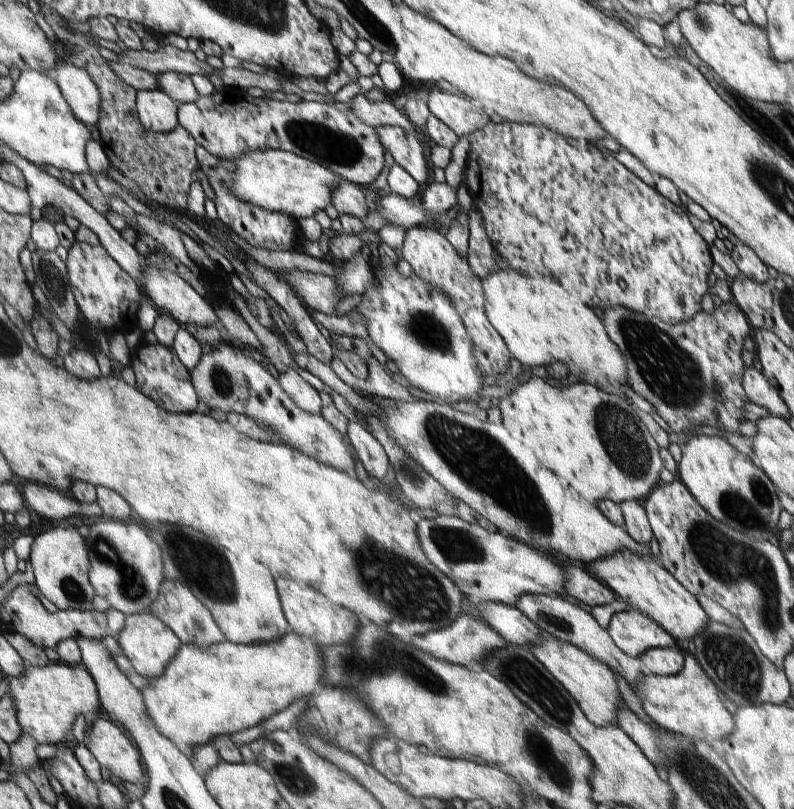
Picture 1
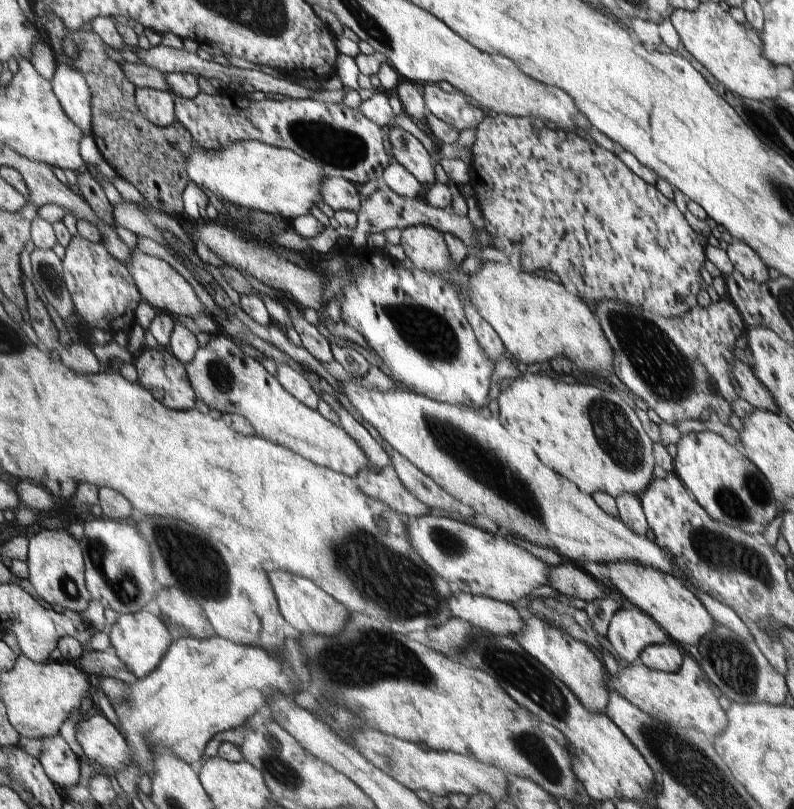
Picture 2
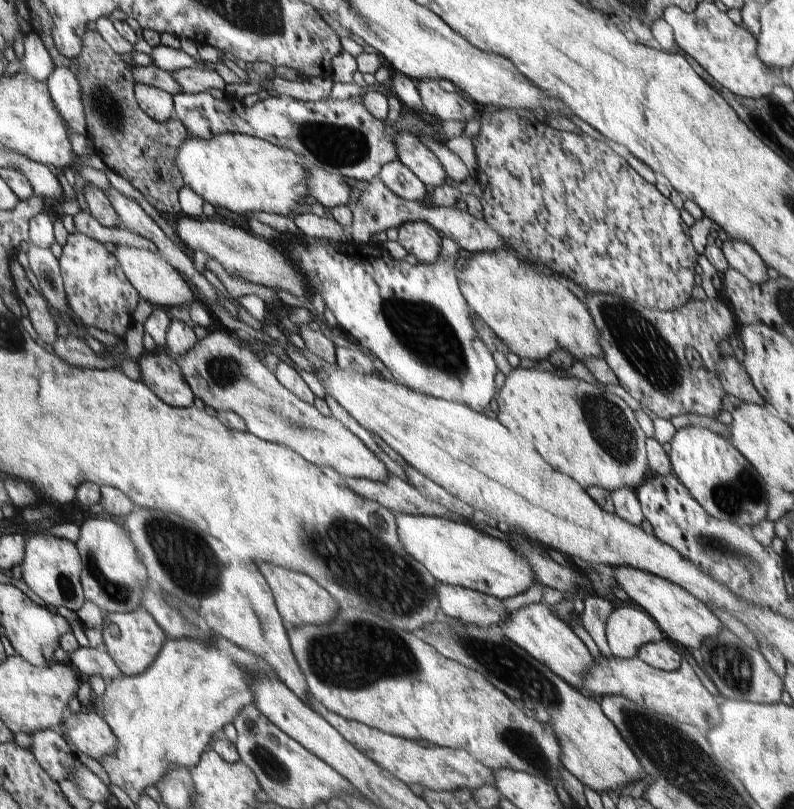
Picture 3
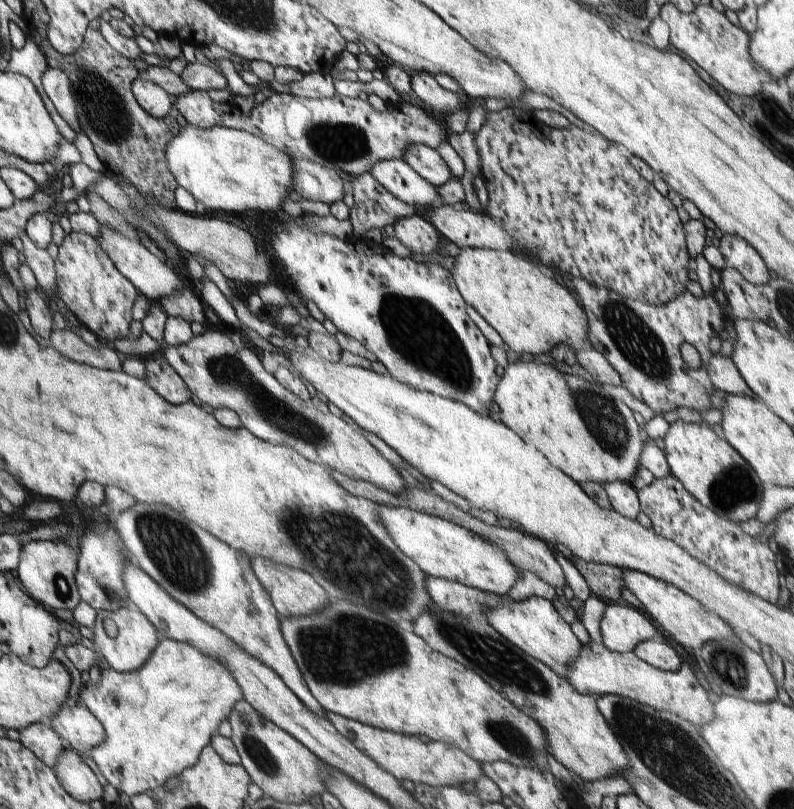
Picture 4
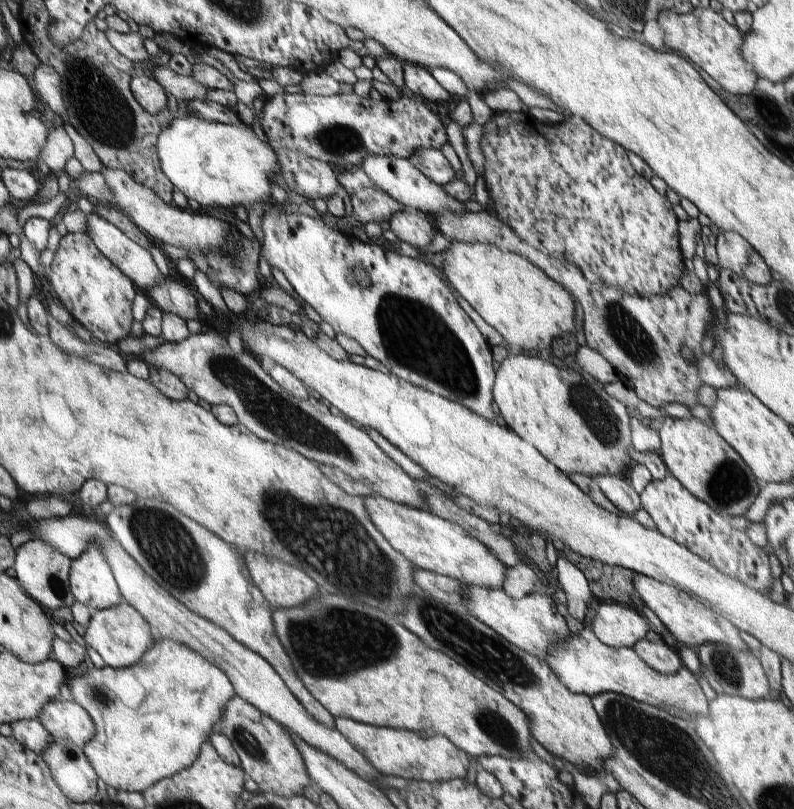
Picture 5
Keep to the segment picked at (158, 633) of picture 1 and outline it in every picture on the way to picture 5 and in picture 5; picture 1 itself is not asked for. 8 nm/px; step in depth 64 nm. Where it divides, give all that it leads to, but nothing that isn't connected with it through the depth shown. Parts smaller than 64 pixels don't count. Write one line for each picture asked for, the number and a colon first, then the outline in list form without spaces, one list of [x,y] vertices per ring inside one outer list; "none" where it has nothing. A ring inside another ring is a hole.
2: [[[135,612],[135,614],[117,614],[117,620],[107,626],[111,648],[115,650],[117,658],[123,662],[125,670],[133,674],[137,680],[145,678],[149,672],[153,672],[167,648],[173,642],[173,634],[167,630],[167,626],[161,622],[161,618],[149,614],[149,612]]]
3: [[[137,608],[127,614],[105,614],[101,618],[101,622],[103,624],[101,624],[99,632],[101,632],[103,648],[107,650],[107,654],[111,656],[111,660],[119,668],[121,676],[139,676],[141,672],[145,672],[153,664],[161,646],[167,640],[161,626],[143,608]]]
4: [[[123,606],[123,608],[109,610],[109,612],[97,610],[89,632],[91,632],[89,640],[95,646],[95,650],[101,654],[105,666],[115,670],[115,672],[137,670],[159,642],[157,632],[153,630],[153,624],[149,624],[149,620],[133,606]]]
5: [[[113,604],[109,608],[93,610],[83,628],[81,638],[85,646],[95,650],[103,660],[103,664],[109,668],[131,666],[141,658],[145,650],[153,648],[153,634],[151,634],[149,622],[145,622],[145,618],[141,618],[141,614],[129,604]]]

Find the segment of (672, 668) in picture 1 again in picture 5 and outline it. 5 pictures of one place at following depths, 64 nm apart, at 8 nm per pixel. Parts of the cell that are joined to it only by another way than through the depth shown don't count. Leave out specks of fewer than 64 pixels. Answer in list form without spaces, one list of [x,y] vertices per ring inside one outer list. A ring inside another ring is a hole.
[[[637,640],[633,644],[633,652],[637,658],[649,666],[651,670],[663,674],[663,676],[673,676],[677,670],[683,668],[677,652],[669,648],[665,642],[649,642],[649,640]]]

